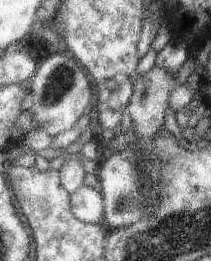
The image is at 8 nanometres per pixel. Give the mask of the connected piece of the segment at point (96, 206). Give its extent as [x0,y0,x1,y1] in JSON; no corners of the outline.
[69,184,103,223]

